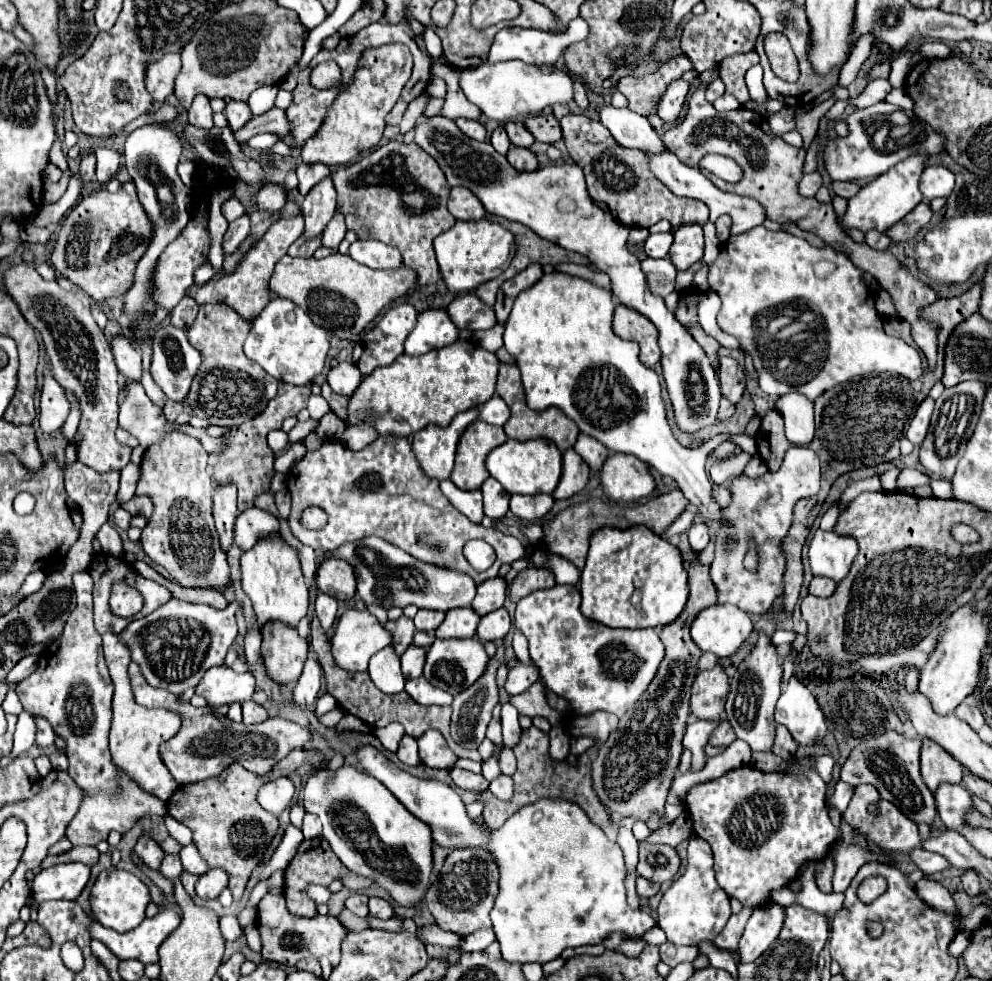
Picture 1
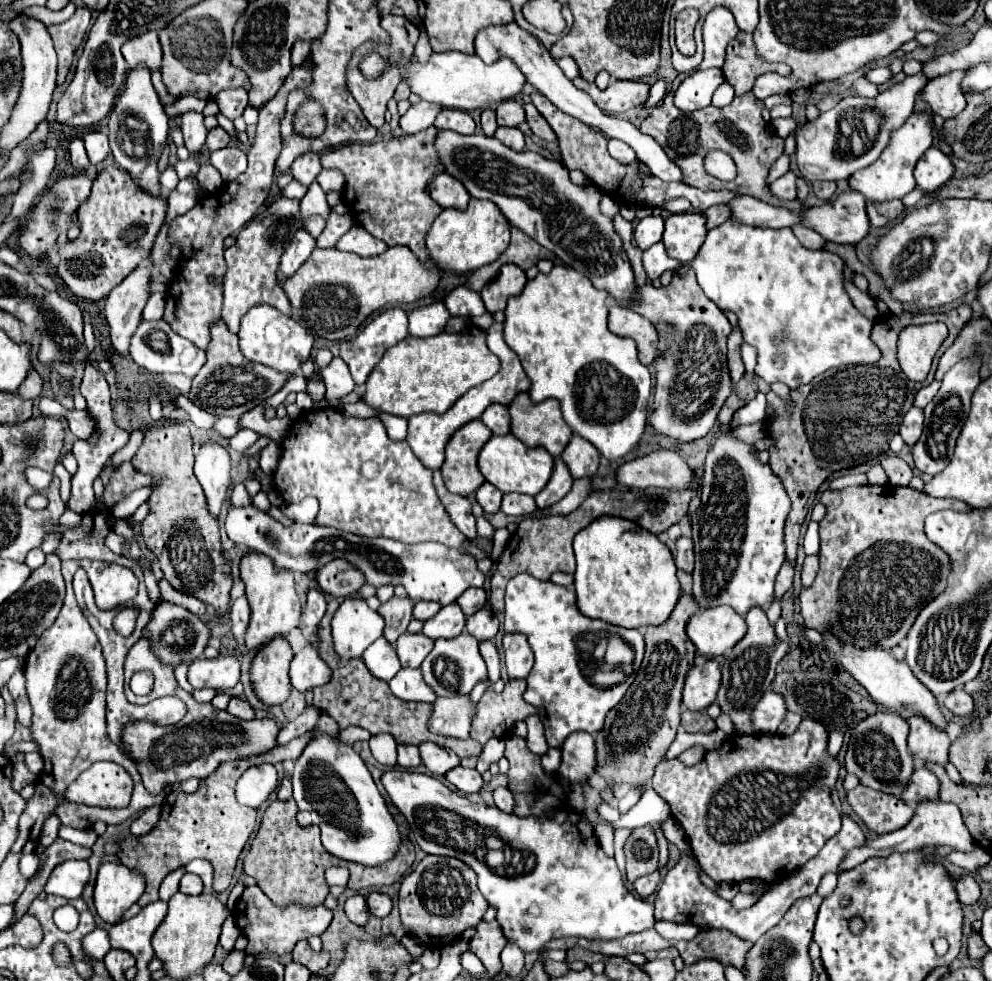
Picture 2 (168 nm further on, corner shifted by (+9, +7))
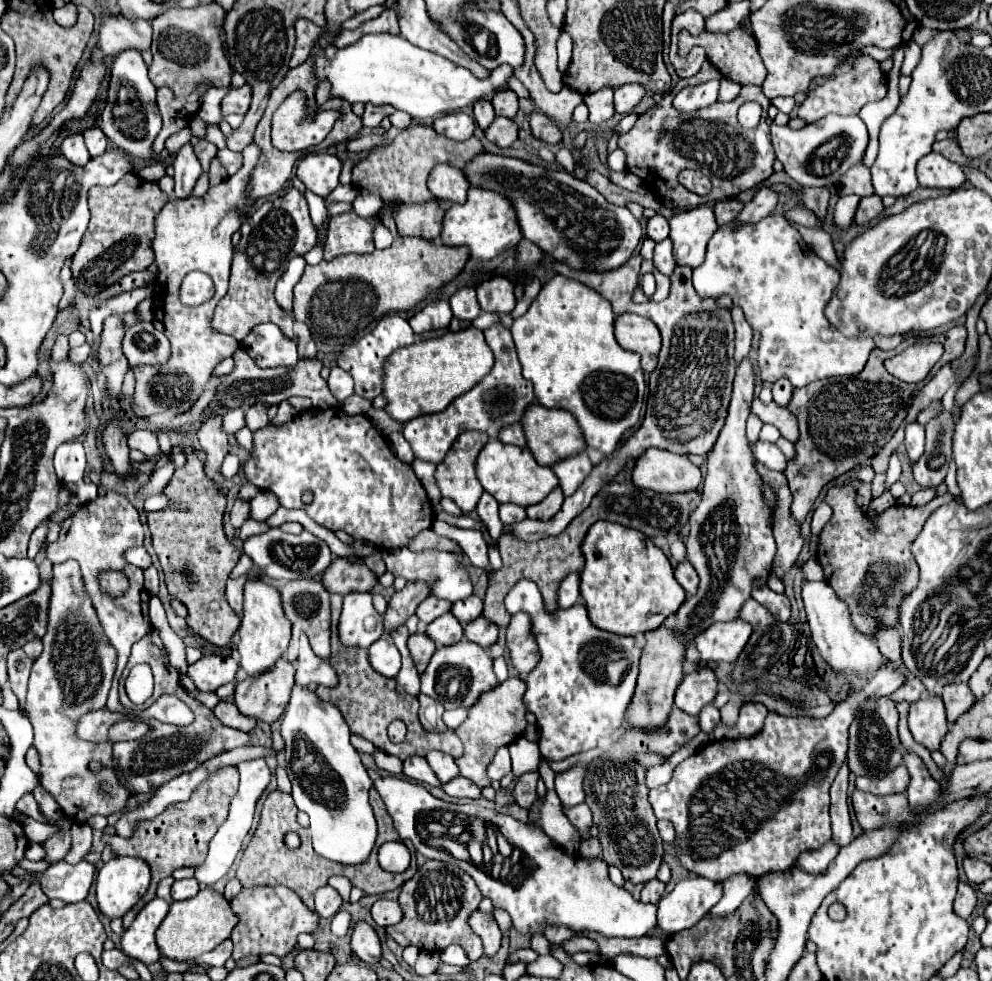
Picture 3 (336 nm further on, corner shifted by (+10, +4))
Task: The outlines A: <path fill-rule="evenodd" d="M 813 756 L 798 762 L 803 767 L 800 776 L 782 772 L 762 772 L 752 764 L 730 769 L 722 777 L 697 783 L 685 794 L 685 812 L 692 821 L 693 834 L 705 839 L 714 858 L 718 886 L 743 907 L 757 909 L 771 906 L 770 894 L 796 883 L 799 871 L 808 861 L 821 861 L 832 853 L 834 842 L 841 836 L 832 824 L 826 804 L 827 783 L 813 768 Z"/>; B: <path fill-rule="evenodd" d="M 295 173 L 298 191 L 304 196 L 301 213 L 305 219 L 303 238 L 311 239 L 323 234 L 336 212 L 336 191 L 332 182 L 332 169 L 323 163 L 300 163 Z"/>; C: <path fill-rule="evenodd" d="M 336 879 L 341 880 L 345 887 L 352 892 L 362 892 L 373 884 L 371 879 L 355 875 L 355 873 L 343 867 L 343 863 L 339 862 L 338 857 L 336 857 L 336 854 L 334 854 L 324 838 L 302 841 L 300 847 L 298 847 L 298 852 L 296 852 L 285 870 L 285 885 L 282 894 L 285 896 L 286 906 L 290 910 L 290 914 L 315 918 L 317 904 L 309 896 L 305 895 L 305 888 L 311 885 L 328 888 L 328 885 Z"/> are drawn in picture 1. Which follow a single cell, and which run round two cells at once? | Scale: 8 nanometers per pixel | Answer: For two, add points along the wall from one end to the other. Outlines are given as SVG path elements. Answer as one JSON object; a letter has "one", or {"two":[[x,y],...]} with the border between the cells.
{"A":"one","B":{"two":[[329,174],[316,184],[304,196]]},"C":"one"}

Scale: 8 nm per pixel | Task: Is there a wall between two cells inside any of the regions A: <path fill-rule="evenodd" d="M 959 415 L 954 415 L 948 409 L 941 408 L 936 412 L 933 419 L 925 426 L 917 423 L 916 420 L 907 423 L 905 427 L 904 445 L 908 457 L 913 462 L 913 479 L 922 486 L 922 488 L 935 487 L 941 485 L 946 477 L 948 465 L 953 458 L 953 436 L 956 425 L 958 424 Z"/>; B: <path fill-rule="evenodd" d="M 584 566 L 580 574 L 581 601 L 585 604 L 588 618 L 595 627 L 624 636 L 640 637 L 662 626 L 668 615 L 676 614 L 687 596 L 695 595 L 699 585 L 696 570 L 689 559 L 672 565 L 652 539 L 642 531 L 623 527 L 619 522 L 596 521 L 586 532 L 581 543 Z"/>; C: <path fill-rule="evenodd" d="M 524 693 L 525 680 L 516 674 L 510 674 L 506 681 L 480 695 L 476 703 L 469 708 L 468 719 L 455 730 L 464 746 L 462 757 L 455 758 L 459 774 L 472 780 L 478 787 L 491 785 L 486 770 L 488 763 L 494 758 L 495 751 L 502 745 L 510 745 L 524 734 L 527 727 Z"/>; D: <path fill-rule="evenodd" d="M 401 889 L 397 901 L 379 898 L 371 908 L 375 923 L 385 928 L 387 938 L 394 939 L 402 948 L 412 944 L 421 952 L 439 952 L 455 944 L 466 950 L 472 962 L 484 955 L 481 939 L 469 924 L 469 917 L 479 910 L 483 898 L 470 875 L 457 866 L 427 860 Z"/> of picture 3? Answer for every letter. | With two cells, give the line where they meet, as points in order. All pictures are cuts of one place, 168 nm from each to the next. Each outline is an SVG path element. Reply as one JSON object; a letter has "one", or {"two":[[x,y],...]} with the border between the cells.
{"A":{"two":[[925,426],[924,449],[913,462]]},"B":{"two":[[674,565],[672,568],[673,575],[686,596]]},"C":"one","D":{"two":[[397,899],[402,912],[402,918],[385,928]]}}

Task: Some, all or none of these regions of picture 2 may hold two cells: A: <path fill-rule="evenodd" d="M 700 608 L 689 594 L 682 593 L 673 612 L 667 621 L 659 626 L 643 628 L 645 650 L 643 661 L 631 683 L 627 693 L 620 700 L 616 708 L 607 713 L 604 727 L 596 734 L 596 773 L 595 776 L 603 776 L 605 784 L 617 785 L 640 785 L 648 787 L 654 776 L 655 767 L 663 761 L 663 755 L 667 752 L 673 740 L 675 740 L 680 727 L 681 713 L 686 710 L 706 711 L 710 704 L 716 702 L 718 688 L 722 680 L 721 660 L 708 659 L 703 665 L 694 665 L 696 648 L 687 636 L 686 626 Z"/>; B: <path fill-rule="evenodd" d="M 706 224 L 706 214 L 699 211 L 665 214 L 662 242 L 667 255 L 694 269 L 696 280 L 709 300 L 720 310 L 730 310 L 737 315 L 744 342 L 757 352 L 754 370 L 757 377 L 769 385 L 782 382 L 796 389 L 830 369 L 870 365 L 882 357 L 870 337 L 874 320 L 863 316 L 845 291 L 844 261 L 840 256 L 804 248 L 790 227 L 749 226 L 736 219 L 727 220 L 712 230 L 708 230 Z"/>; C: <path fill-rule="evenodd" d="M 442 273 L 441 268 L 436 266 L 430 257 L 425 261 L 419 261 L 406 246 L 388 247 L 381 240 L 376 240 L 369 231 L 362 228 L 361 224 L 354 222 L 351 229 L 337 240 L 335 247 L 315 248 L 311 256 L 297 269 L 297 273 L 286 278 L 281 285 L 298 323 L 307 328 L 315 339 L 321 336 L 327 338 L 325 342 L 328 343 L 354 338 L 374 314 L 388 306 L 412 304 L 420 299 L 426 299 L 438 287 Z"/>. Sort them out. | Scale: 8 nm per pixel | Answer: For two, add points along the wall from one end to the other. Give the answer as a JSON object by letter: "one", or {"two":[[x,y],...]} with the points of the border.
{"A":{"two":[[694,665],[685,674],[683,680],[681,691],[681,704],[683,707]]},"B":{"two":[[708,230],[696,256],[687,264]]},"C":{"two":[[387,246],[380,253],[370,256],[342,251],[335,247]]}}

